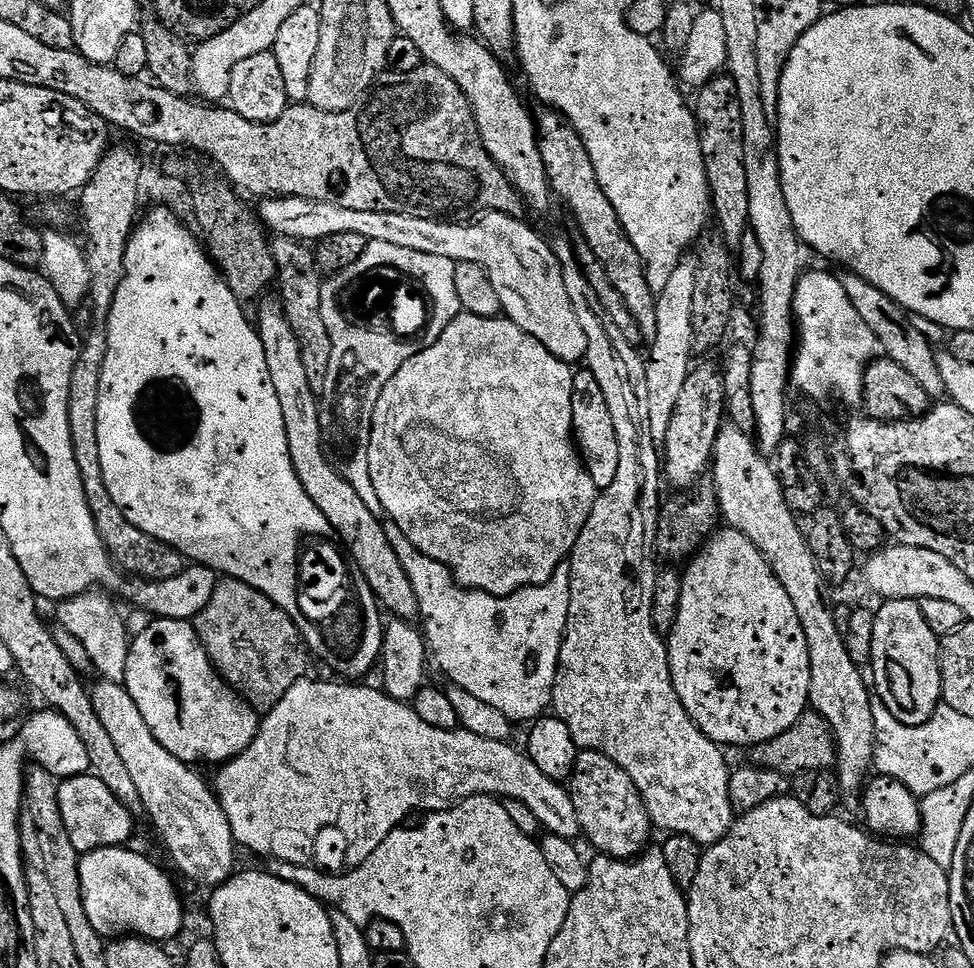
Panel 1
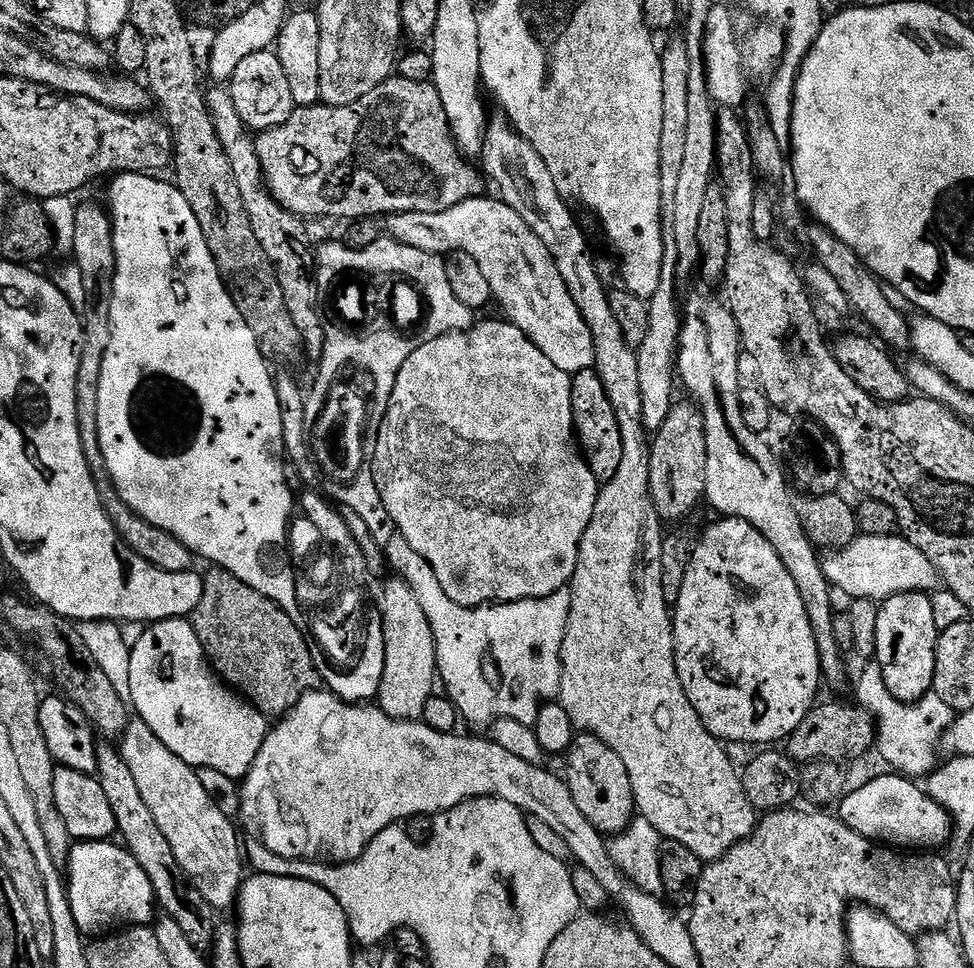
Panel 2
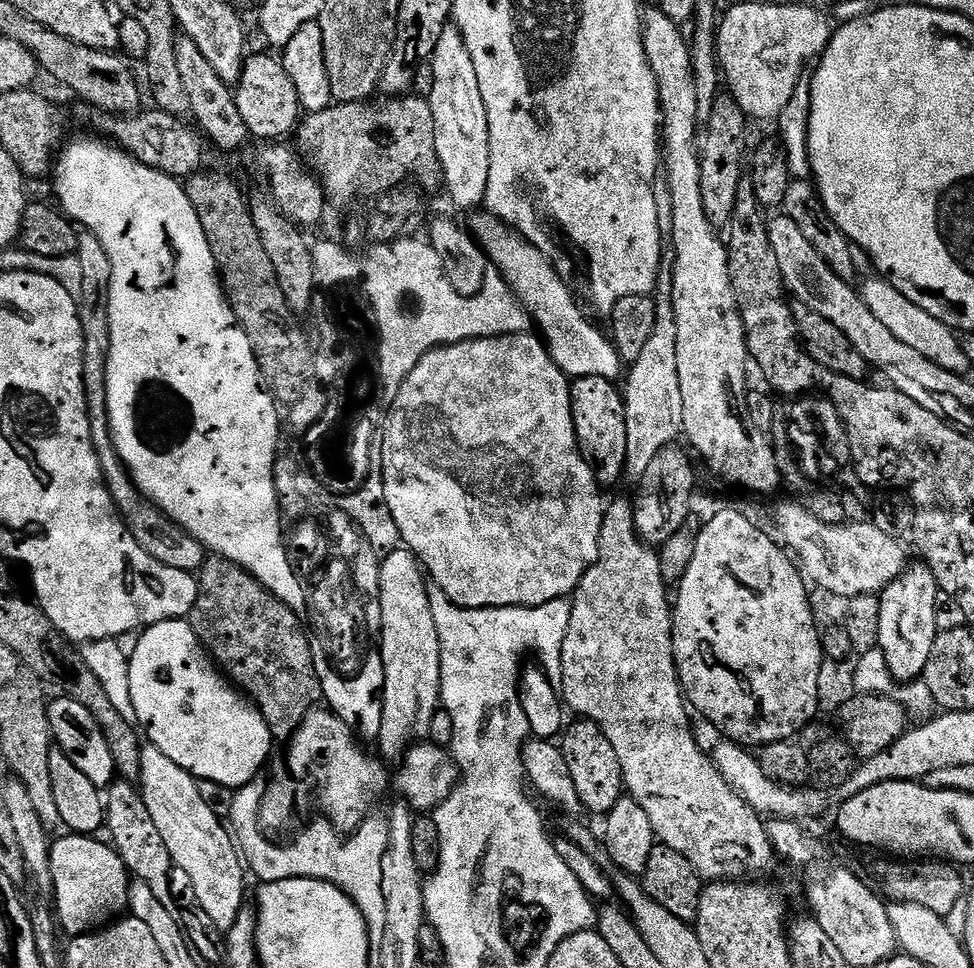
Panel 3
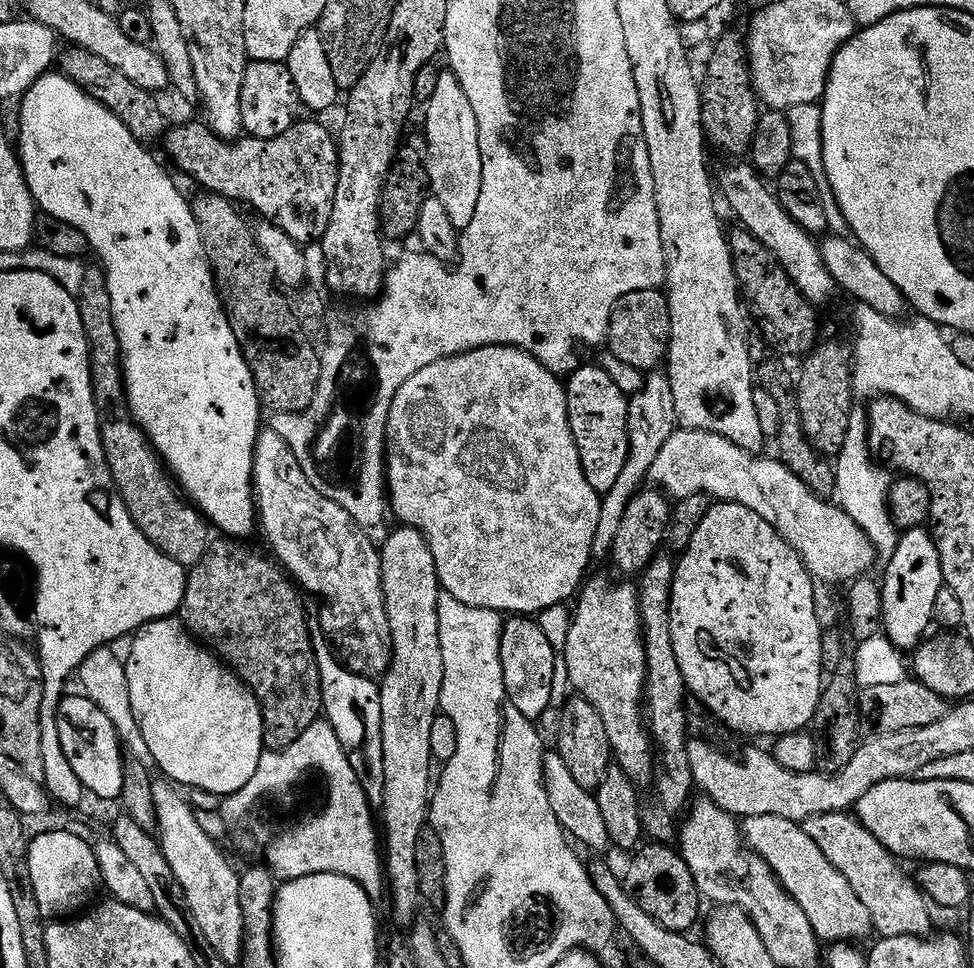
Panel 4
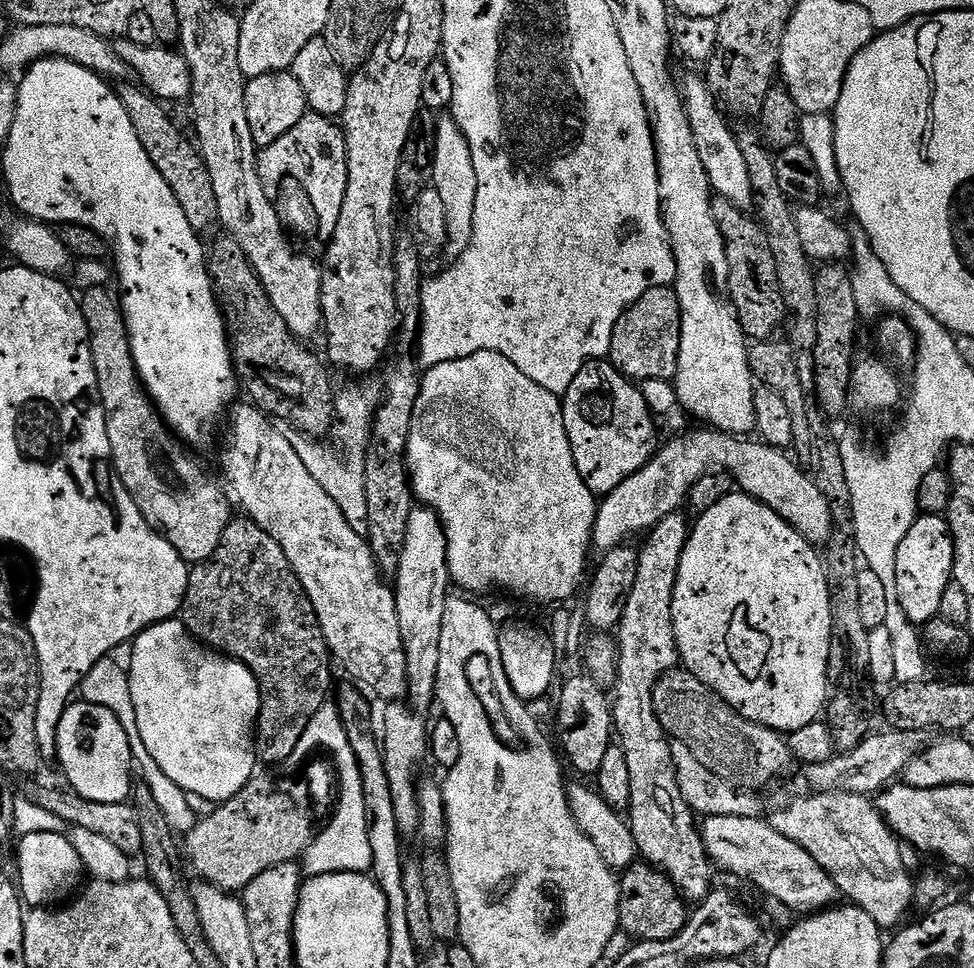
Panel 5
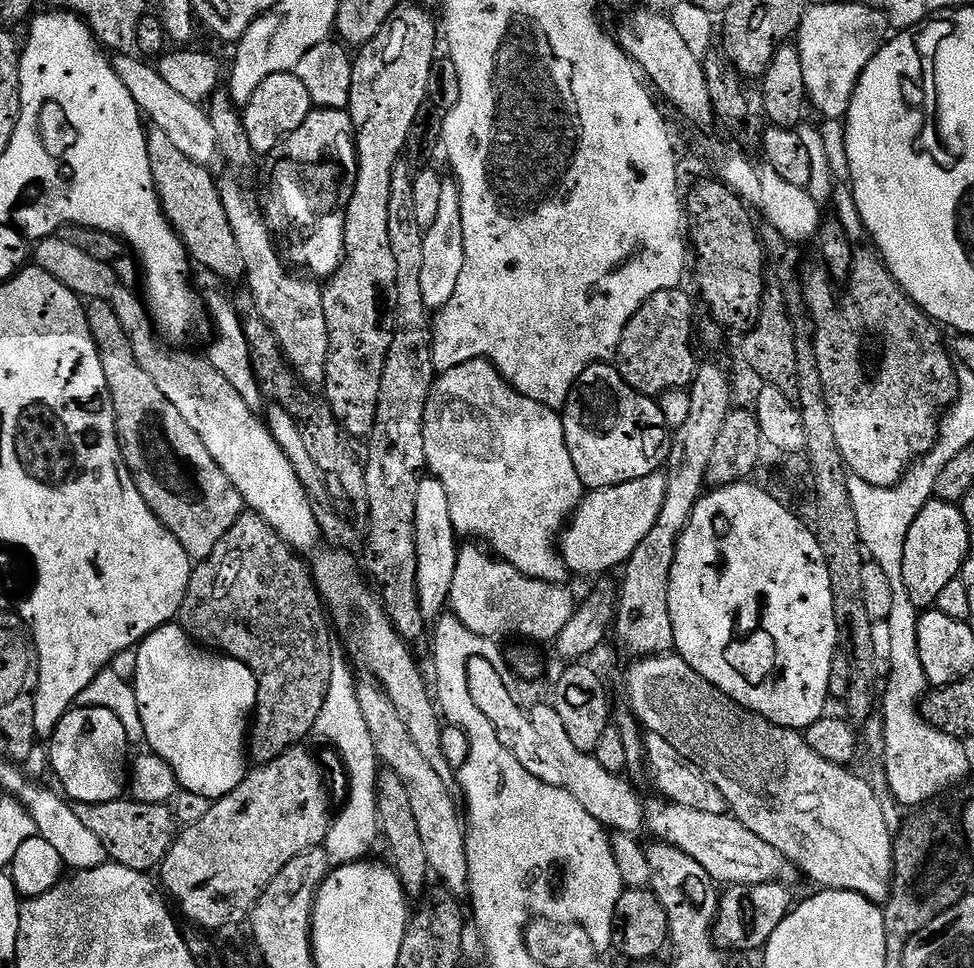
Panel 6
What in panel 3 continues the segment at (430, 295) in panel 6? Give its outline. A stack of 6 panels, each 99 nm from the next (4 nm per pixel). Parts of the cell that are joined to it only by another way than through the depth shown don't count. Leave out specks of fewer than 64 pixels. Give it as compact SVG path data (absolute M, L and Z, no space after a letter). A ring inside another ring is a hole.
M449 26L446 30L442 30L442 38L438 38L438 46L434 46L434 54L431 59L434 68L434 90L427 98L430 110L434 114L434 150L438 150L438 162L440 163L440 174L442 177L443 187L448 187L448 196L460 208L472 208L476 210L484 203L484 195L486 194L486 186L490 178L490 126L486 118L486 102L482 102L482 90L478 90L478 74L474 74L474 62L470 62L470 54L464 45L464 39L460 37L460 31L455 26Z

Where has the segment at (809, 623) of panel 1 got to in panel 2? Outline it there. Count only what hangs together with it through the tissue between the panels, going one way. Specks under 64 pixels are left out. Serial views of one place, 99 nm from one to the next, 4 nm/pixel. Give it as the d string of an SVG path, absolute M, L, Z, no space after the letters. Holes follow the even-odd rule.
M692 296L688 301L683 301L682 304L682 323L680 326L680 338L678 343L678 380L681 385L684 384L688 387L688 392L691 399L694 401L697 408L700 409L701 414L704 416L704 429L706 430L706 490L704 495L707 503L712 503L714 507L720 511L719 515L724 518L735 518L738 520L745 520L750 522L750 526L754 526L754 530L758 530L758 534L762 534L762 538L766 538L766 542L770 542L770 546L774 546L774 550L778 554L778 558L782 558L782 566L786 566L786 570L790 570L790 578L794 578L794 586L798 586L798 594L802 594L802 602L806 606L806 614L810 618L810 626L816 635L816 645L818 646L818 654L820 655L820 670L822 673L822 680L825 685L828 684L832 688L840 688L844 684L844 660L846 660L845 653L841 652L838 642L834 642L834 622L832 617L834 615L834 607L832 608L831 600L834 597L833 589L828 583L826 574L824 573L824 565L821 557L818 555L816 545L810 542L810 538L806 534L806 530L802 526L802 522L798 518L798 514L794 510L792 501L794 499L793 493L788 493L790 489L789 481L786 479L785 469L776 461L776 456L772 453L772 448L767 444L765 437L746 426L745 419L742 418L741 407L739 406L739 394L741 392L738 384L738 358L742 351L740 342L740 331L732 317L732 311L728 308L727 303L723 299L717 298L715 300L712 296Z

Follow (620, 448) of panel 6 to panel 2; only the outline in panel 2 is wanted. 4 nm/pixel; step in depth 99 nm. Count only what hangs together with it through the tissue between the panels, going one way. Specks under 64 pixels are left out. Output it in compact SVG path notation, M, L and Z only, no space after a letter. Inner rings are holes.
M595 367L587 368L572 376L572 426L578 447L594 478L601 482L614 478L618 465L622 463L622 430L618 430L618 418L614 418L614 406L610 406L610 398L606 398L606 386L602 386L602 378L596 373Z

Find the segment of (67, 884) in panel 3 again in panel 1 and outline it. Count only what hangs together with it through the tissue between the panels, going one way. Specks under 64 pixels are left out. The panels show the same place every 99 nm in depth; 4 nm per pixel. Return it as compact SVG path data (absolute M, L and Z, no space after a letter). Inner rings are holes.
M121 846L118 848L99 848L93 852L86 852L80 858L80 877L82 878L82 902L86 906L86 918L90 918L90 926L98 930L98 934L105 938L139 938L153 942L165 942L172 940L184 928L184 904L180 901L180 896L176 893L176 888L172 885L172 880L155 864L152 860L147 860L140 852L131 852L131 847Z

